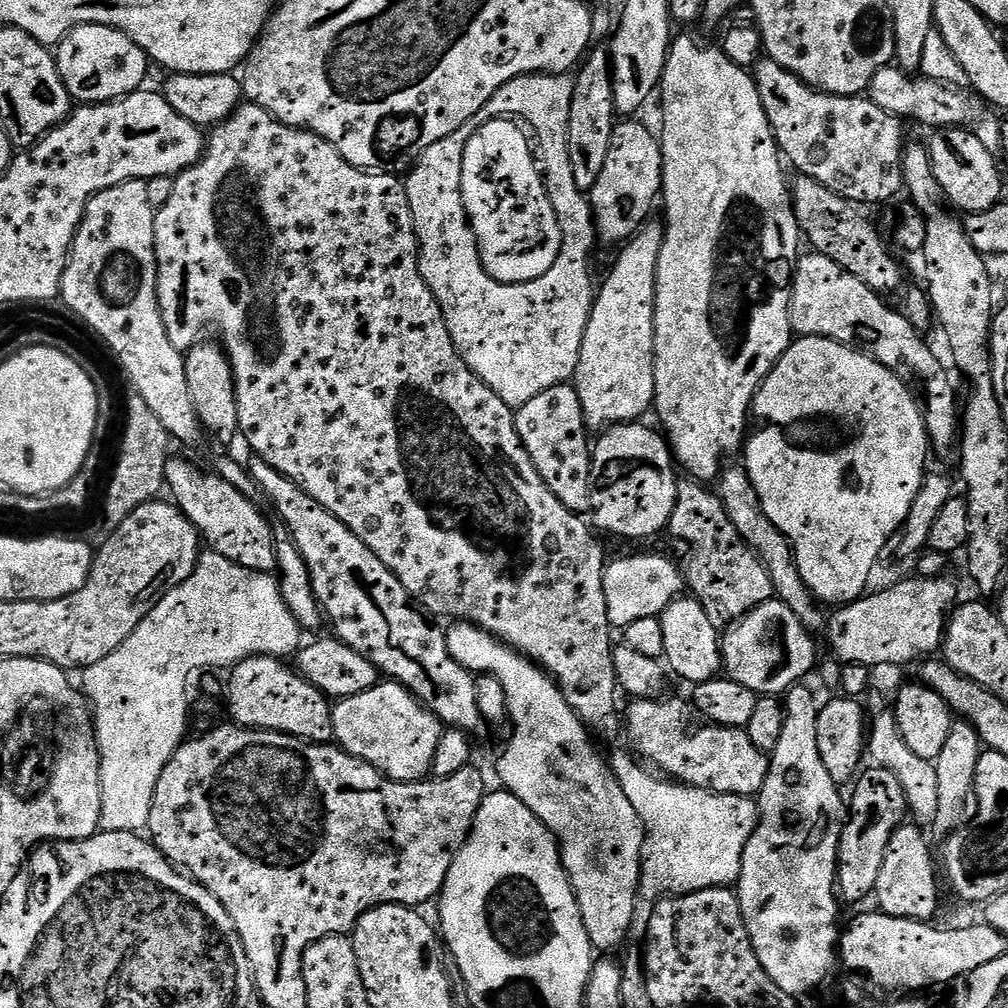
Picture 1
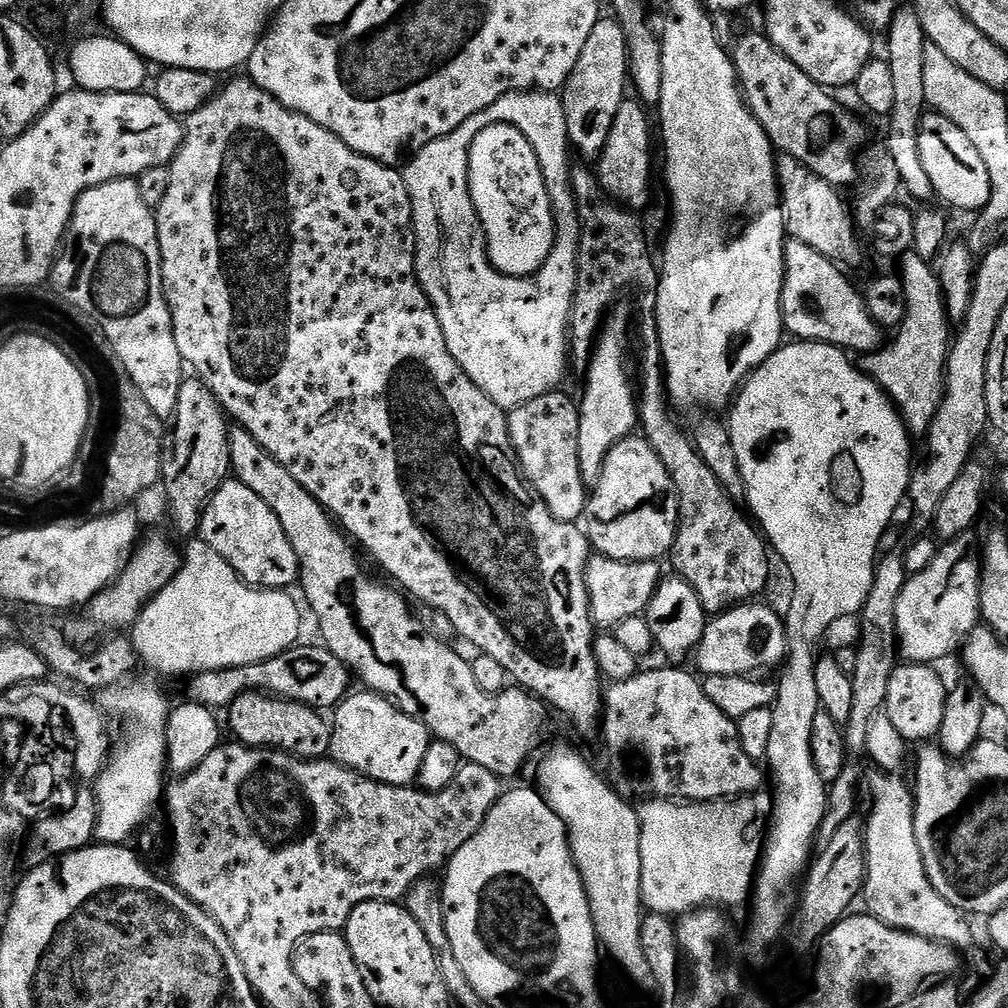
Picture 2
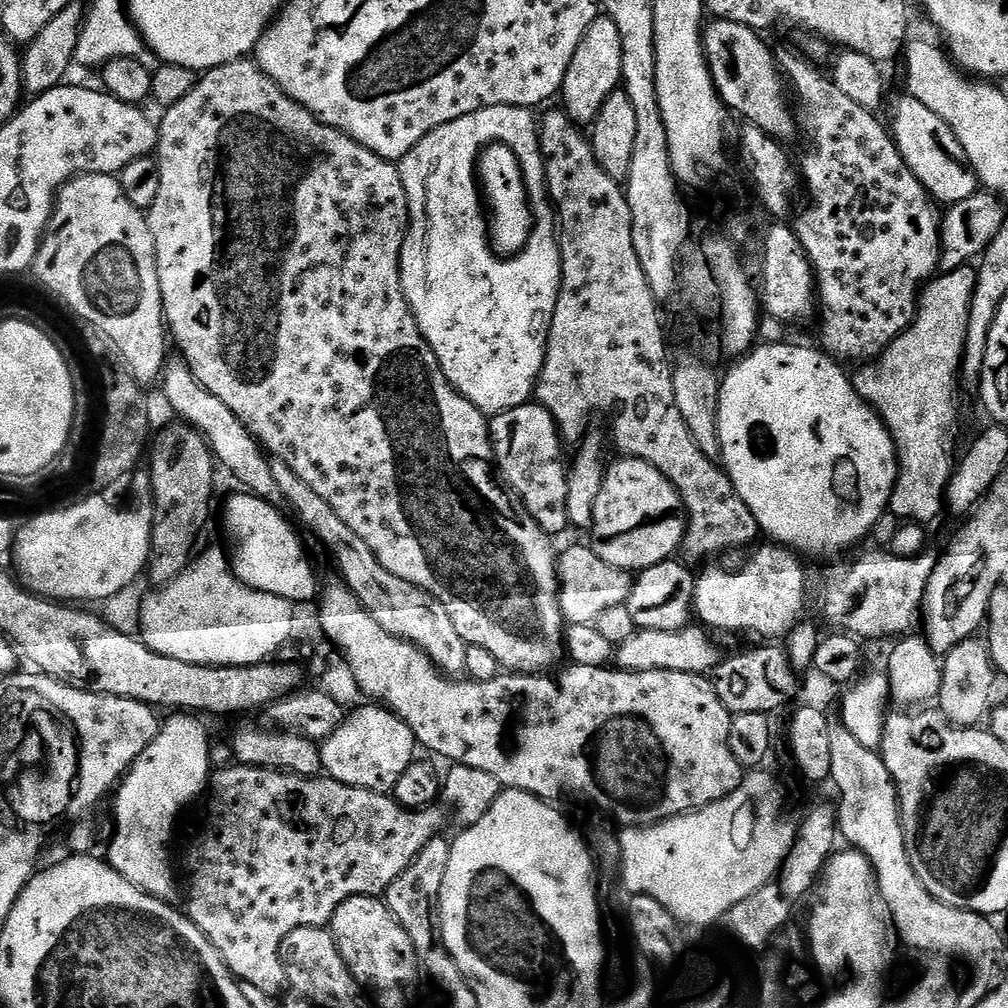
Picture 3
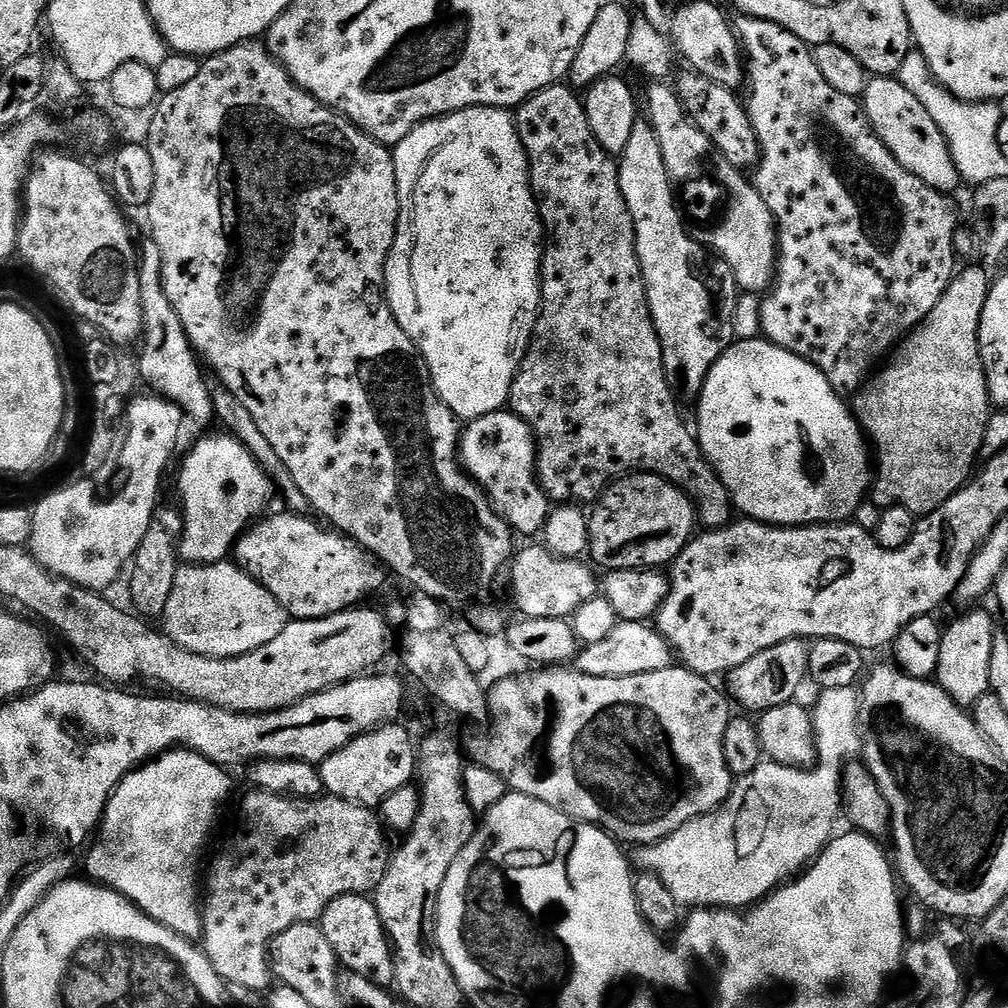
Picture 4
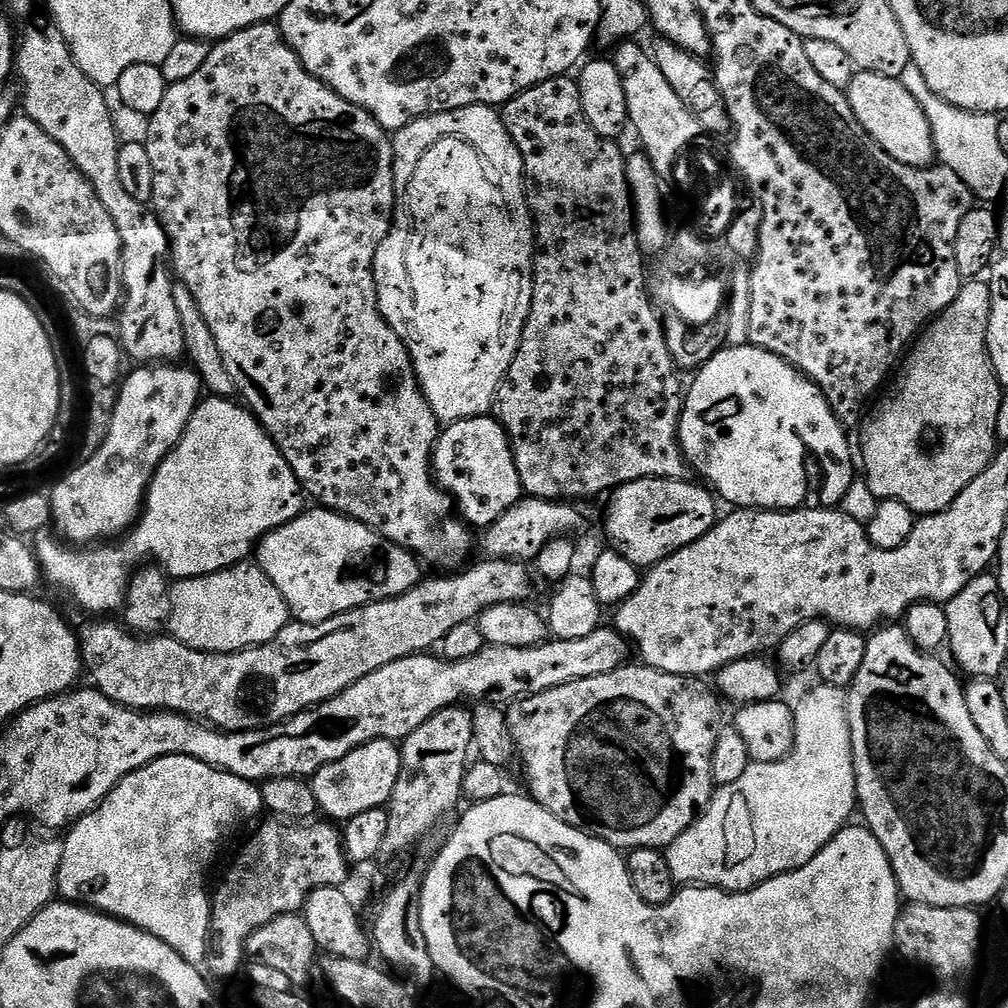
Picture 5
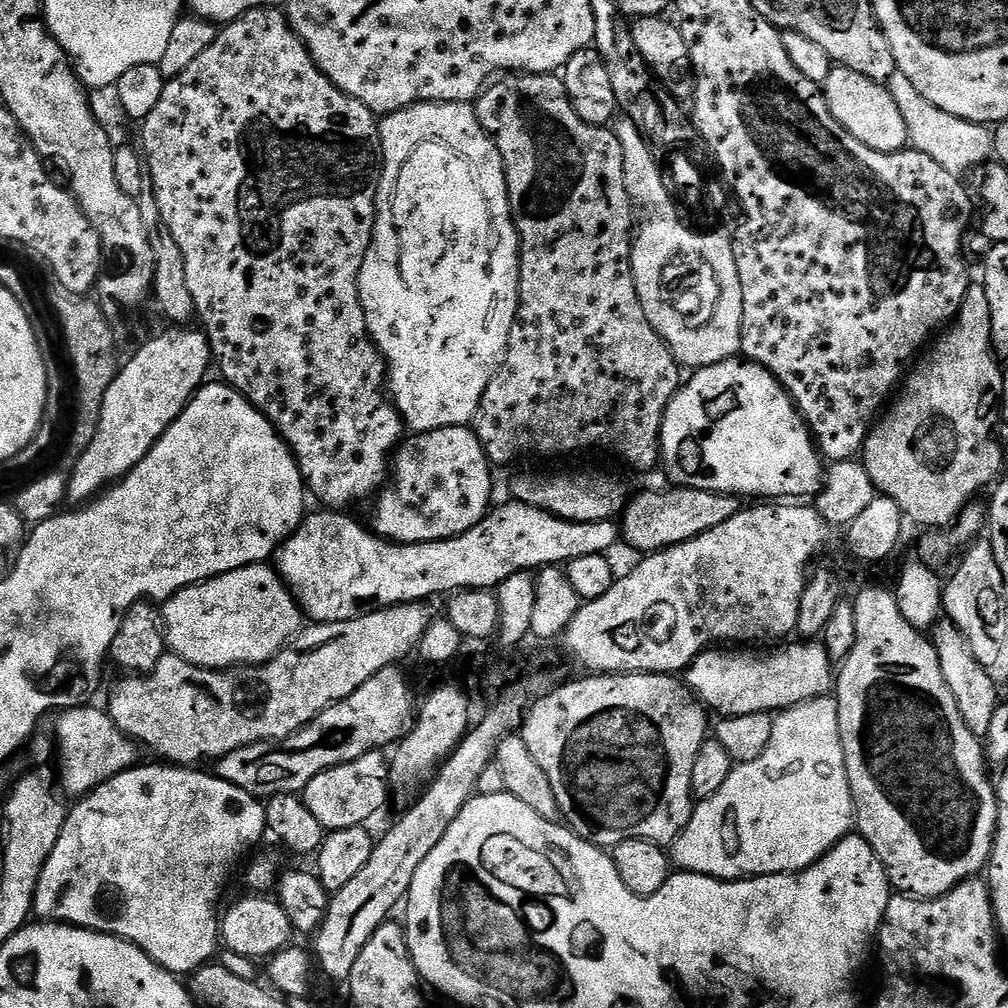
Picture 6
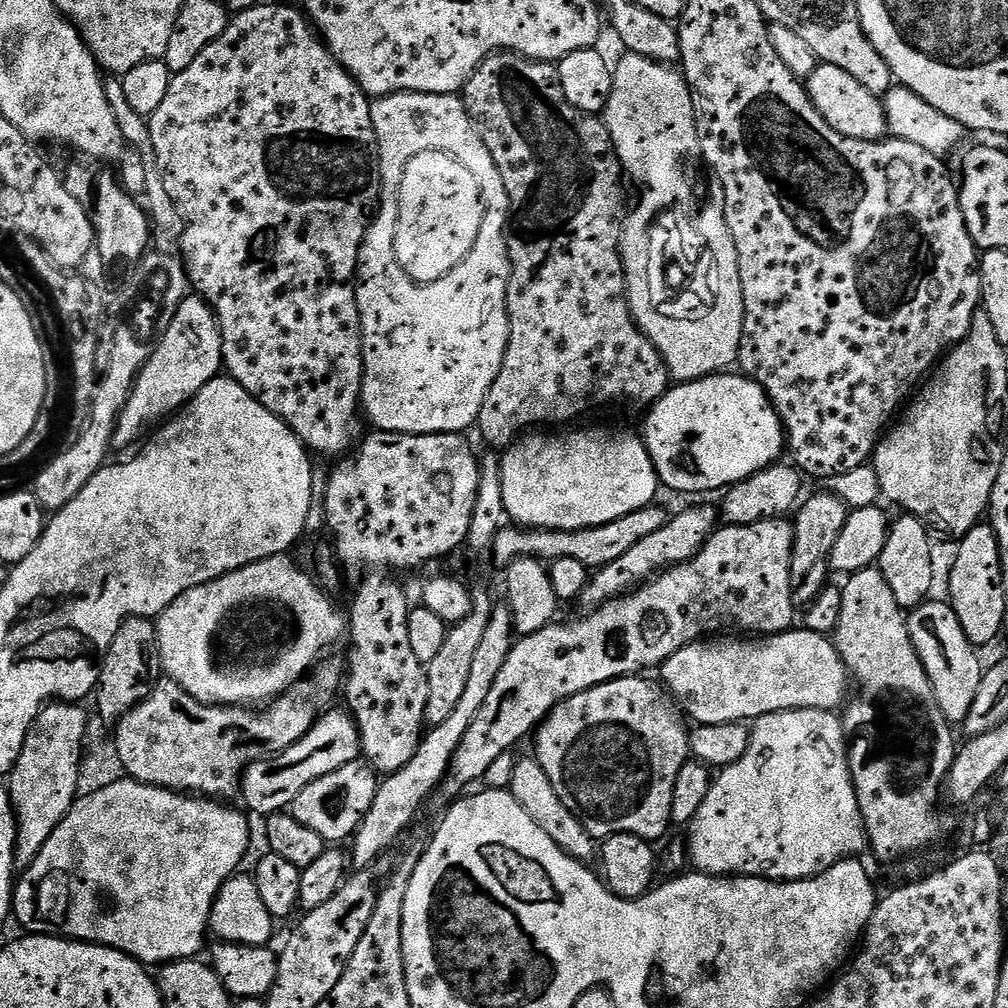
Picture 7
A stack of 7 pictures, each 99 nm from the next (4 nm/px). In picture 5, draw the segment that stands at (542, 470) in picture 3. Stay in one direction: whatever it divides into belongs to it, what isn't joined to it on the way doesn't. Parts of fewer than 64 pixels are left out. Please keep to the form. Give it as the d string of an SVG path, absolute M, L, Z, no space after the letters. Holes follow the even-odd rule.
M492 414L451 421L436 437L432 470L436 483L452 497L459 515L476 530L489 528L522 498L512 444Z

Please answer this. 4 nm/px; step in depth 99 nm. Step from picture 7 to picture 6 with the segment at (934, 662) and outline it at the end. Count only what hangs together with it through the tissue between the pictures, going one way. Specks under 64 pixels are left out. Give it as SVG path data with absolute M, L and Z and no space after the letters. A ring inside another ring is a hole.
M941 619L931 629L930 639L936 648L938 662L942 666L942 674L946 678L946 686L950 686L966 726L970 726L970 730L974 735L984 738L990 730L990 722L998 705L996 684L992 681L991 674L988 673L991 671L985 665L980 664L978 658L974 658L966 638L952 620Z

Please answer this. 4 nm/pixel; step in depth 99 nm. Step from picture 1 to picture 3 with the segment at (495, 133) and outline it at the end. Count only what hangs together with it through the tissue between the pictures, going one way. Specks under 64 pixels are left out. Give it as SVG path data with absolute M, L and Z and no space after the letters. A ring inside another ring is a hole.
M504 144L489 145L478 161L478 176L490 207L490 240L493 249L499 255L513 256L528 244L534 223L526 174L520 160L512 148Z

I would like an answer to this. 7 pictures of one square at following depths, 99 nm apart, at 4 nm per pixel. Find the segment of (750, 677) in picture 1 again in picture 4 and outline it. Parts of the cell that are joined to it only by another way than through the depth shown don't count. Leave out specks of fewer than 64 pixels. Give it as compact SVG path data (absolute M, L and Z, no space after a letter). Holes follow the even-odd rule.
M620 620L610 632L610 638L583 645L574 657L575 671L590 674L590 678L630 678L634 674L654 674L654 670L666 670L673 664L674 649L668 639L651 623L643 620Z

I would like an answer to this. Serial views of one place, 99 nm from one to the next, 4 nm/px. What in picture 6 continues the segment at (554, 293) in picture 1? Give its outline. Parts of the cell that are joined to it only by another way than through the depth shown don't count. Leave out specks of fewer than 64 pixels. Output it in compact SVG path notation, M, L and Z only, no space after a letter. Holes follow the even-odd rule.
M471 103L466 104L412 104L409 108L403 108L397 112L389 112L379 121L380 126L380 145L382 152L390 152L390 148L396 146L398 138L408 138L416 136L420 126L431 126L432 136L438 142L448 144L451 149L459 151L464 161L468 163L468 192L464 192L464 184L460 188L452 188L452 196L460 192L460 196L472 196L472 200L480 200L472 212L452 212L452 248L444 248L444 272L436 272L436 280L428 284L428 280L411 280L410 274L402 270L402 246L399 242L392 244L380 244L374 242L366 250L366 258L362 262L362 270L358 274L358 294L362 302L362 310L366 314L366 326L368 333L375 341L381 355L386 361L386 376L390 381L390 396L397 408L400 409L400 415L407 427L413 433L419 434L438 430L439 428L459 428L468 426L477 419L482 394L486 394L486 386L496 376L496 372L504 365L504 359L508 353L508 343L512 328L516 325L516 311L520 309L520 235L516 233L516 221L512 218L512 204L508 200L508 182L504 177L504 159L500 157L500 151L496 148L496 142L485 132L480 124L480 119L476 117L476 109Z

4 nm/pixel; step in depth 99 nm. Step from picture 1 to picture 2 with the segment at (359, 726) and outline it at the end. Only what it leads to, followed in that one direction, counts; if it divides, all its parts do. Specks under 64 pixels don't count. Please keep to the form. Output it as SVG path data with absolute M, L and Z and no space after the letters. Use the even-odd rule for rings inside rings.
M367 690L359 691L345 696L334 709L336 717L330 720L331 759L383 784L411 785L420 775L422 758L426 758L430 743L427 726L386 697Z

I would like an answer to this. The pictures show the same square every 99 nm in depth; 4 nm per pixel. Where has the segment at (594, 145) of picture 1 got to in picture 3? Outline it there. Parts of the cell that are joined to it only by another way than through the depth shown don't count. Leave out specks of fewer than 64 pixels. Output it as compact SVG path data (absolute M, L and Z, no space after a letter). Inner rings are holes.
M601 14L590 26L590 30L586 30L582 42L578 42L578 50L574 50L574 58L570 58L570 70L566 70L562 89L563 111L567 112L576 124L591 126L596 123L606 98L617 92L621 84L622 34L618 34L618 26L611 18Z

